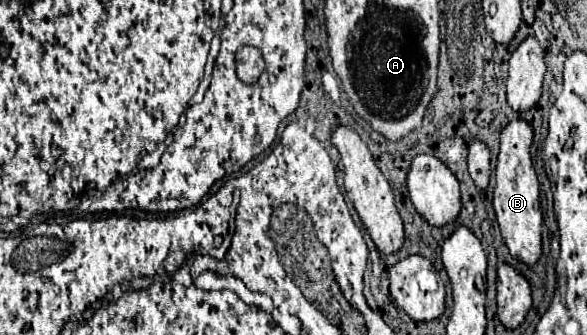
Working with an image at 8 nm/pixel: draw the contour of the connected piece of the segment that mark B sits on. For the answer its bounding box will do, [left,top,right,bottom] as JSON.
[494,119,542,265]

